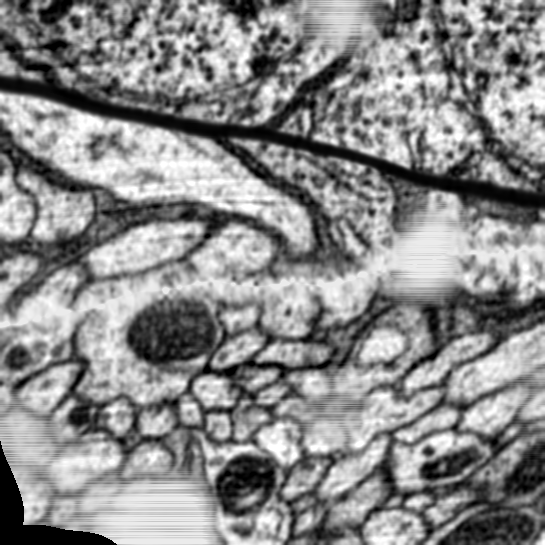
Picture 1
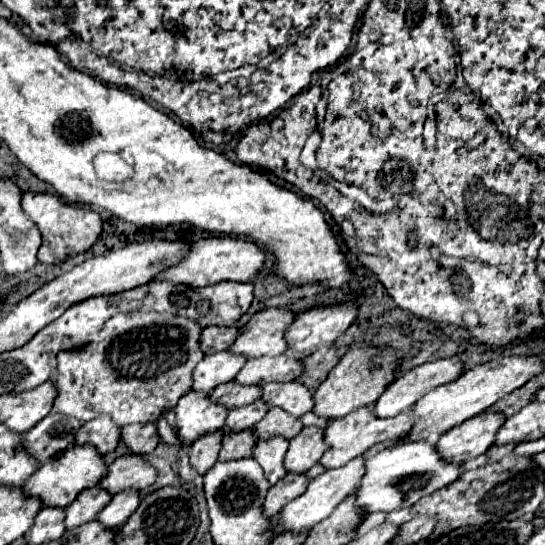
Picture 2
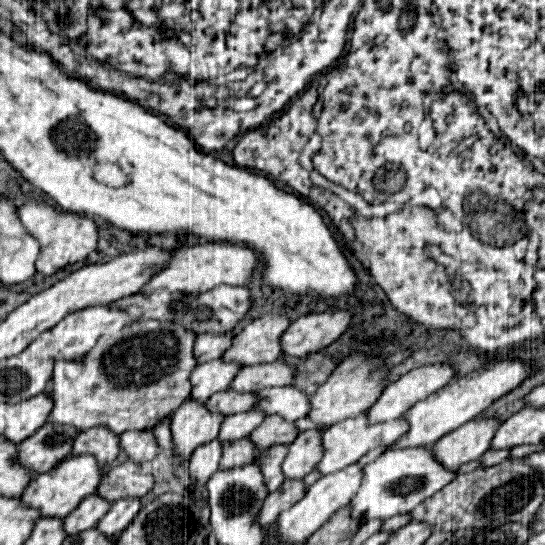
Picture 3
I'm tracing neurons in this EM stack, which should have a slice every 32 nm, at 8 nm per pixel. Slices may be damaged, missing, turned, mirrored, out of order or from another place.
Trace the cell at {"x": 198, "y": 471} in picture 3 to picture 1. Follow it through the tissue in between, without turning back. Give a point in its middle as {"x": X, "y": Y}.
{"x": 218, "y": 425}

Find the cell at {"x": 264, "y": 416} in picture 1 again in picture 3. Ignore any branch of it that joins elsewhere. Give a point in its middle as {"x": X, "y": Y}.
{"x": 243, "y": 453}

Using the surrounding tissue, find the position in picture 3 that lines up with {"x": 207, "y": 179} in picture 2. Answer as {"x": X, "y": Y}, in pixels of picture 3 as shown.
{"x": 203, "y": 184}

